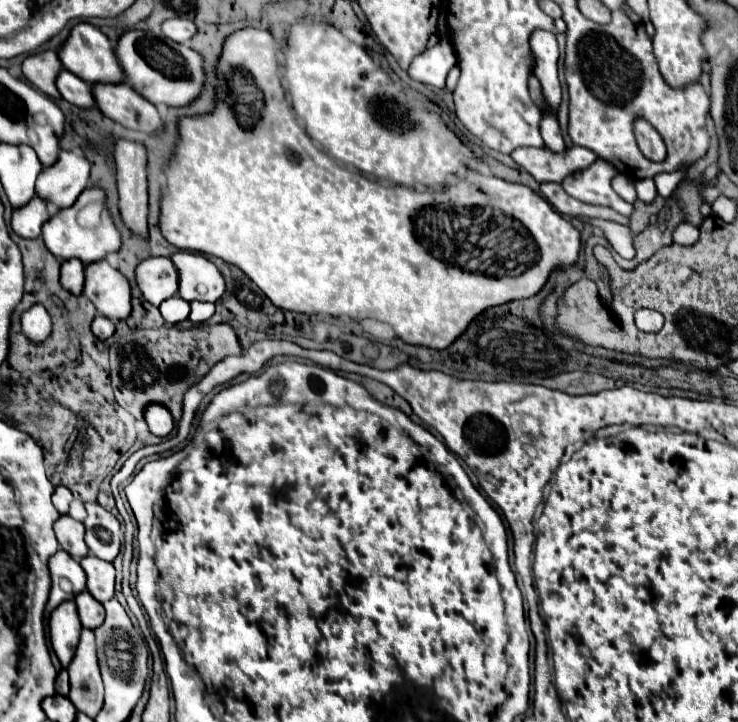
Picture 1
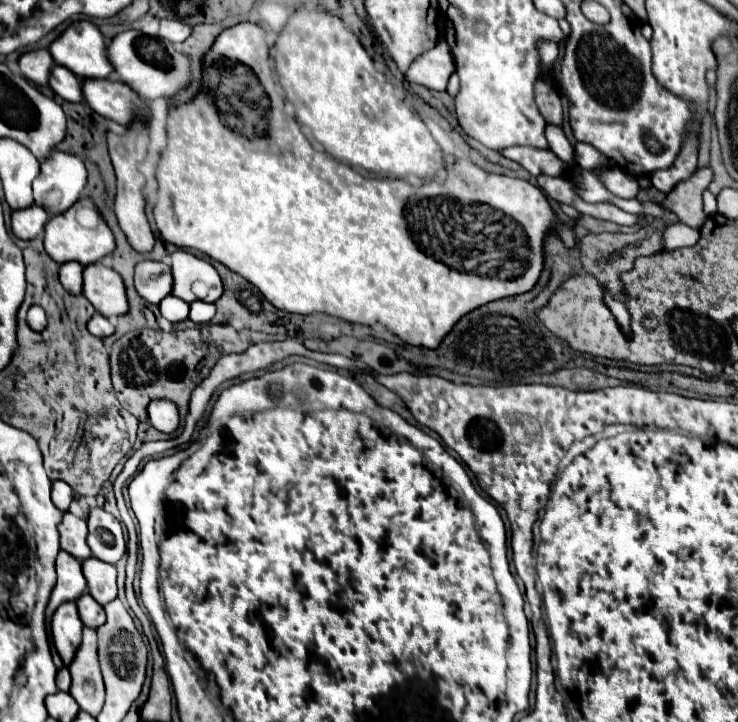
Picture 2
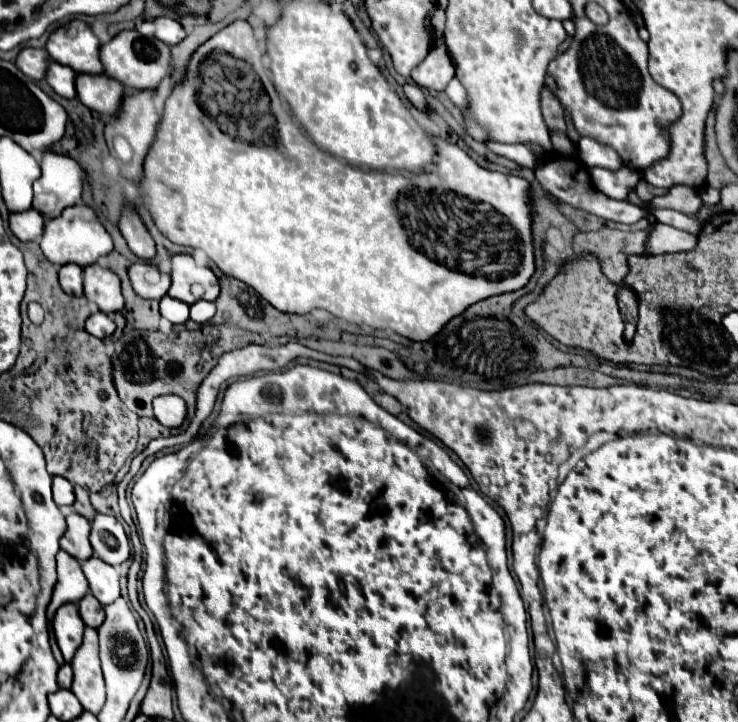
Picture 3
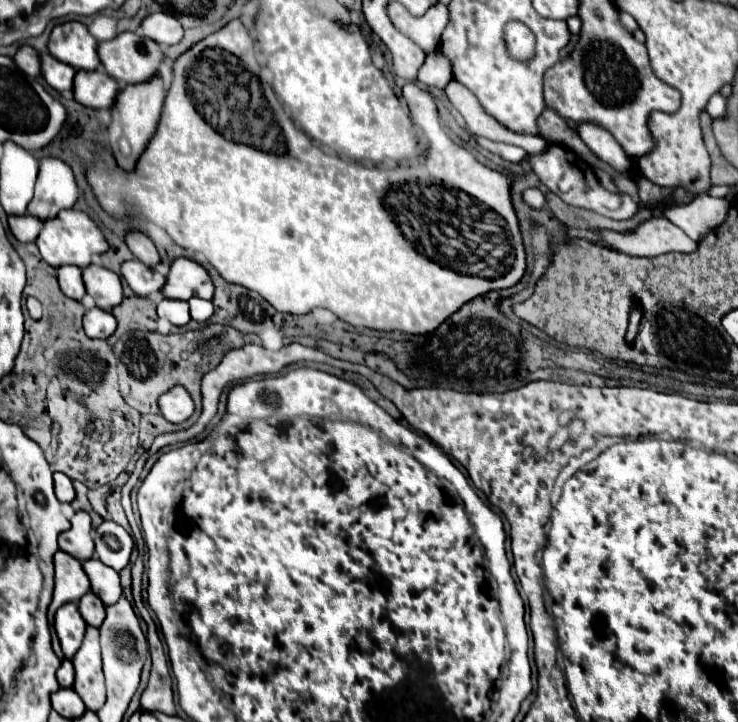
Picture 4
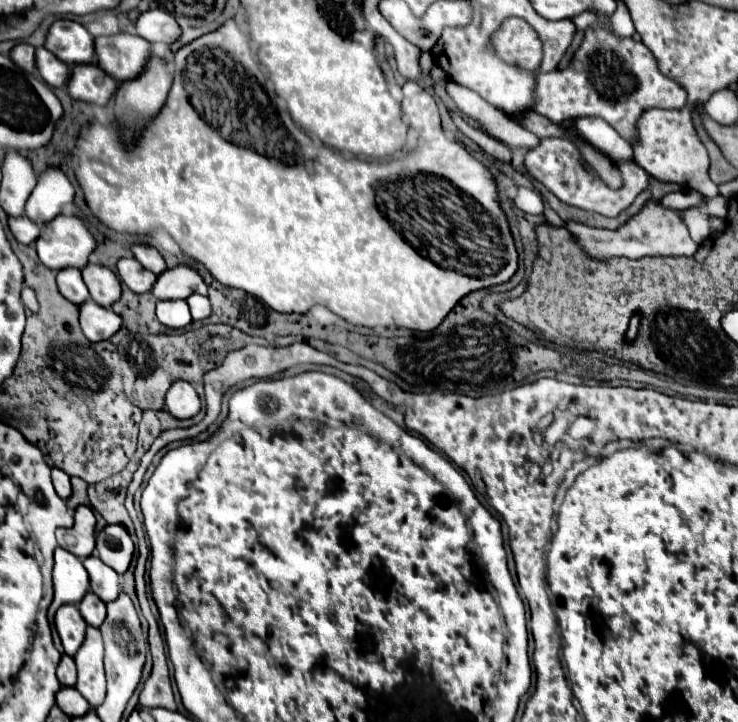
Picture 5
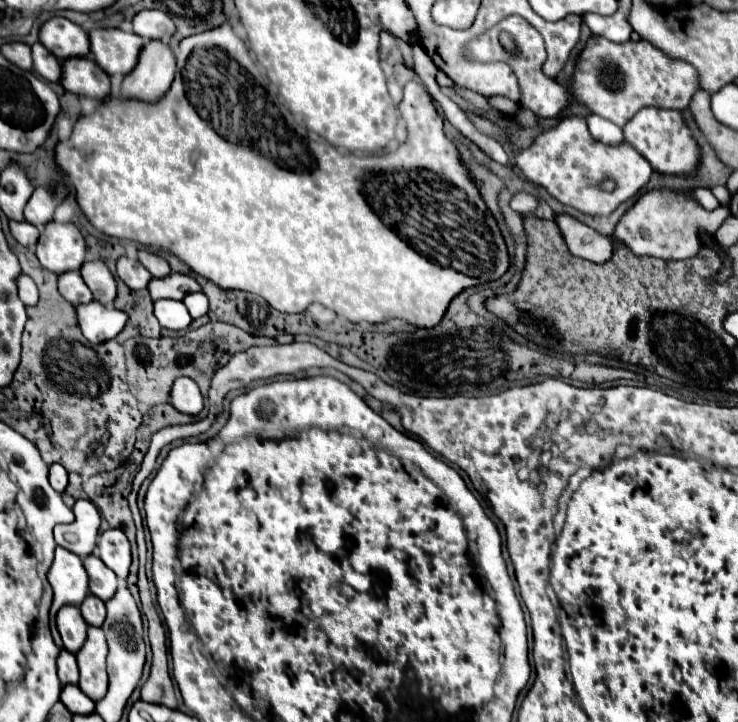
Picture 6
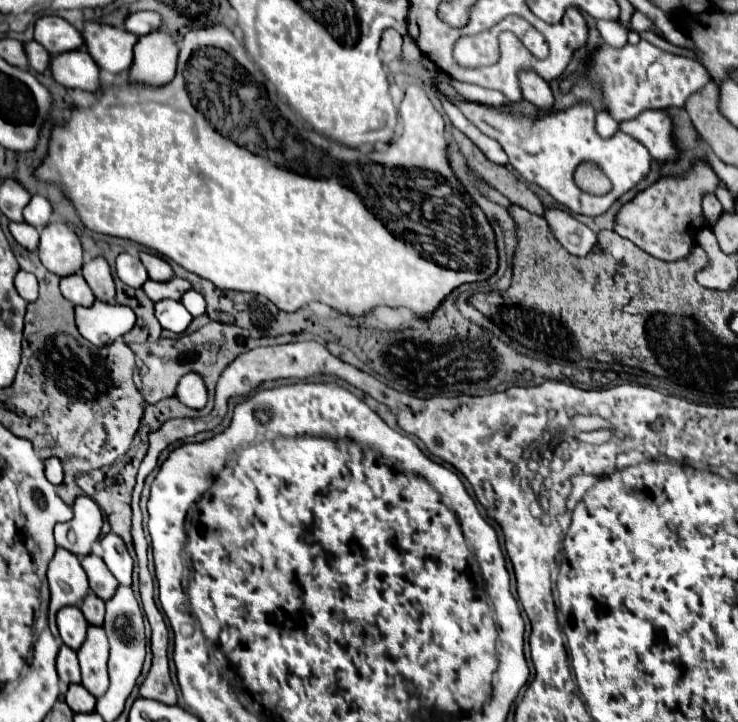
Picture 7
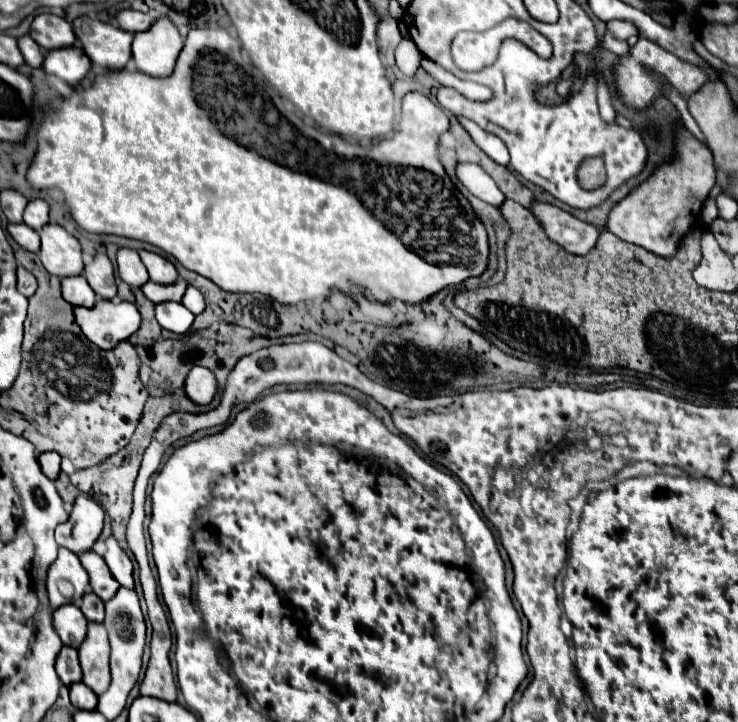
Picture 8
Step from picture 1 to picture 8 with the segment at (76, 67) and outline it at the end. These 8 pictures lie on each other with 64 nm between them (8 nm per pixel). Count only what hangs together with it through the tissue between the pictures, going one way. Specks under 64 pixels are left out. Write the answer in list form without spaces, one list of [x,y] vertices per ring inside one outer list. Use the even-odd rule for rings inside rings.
[[[54,14],[34,16],[32,26],[30,26],[30,38],[44,50],[72,46],[76,40],[76,36],[72,32],[72,24]]]

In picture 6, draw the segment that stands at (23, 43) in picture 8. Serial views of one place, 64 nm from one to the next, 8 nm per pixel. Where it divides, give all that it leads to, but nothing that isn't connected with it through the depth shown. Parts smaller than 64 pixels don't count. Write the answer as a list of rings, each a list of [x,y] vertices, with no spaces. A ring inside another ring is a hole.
[[[40,42],[32,44],[32,62],[34,62],[34,72],[40,74],[42,78],[50,82],[58,82],[60,78],[60,60],[50,54]]]

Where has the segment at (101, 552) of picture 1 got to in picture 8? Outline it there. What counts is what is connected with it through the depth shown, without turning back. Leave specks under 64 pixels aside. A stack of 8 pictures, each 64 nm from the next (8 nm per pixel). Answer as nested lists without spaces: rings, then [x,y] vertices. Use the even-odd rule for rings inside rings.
[[[108,538],[108,540],[106,540],[104,560],[106,560],[110,572],[114,574],[114,578],[116,578],[124,588],[134,588],[132,560],[130,560],[128,554],[118,546],[118,542],[116,542],[114,538]]]

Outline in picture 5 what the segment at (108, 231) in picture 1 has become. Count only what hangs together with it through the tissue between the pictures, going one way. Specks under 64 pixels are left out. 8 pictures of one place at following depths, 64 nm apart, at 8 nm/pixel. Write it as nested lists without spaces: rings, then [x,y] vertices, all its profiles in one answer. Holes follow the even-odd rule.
[[[56,216],[42,226],[36,240],[40,262],[50,270],[84,268],[96,242],[84,222],[74,216]]]

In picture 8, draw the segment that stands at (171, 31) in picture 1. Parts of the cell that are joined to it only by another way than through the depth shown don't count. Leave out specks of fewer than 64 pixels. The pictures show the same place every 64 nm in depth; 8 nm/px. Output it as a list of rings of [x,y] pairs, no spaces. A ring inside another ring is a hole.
[[[132,8],[118,12],[116,20],[118,20],[118,26],[122,30],[128,30],[128,32],[142,32],[142,30],[146,30],[152,24],[152,18],[148,14],[136,12]]]

